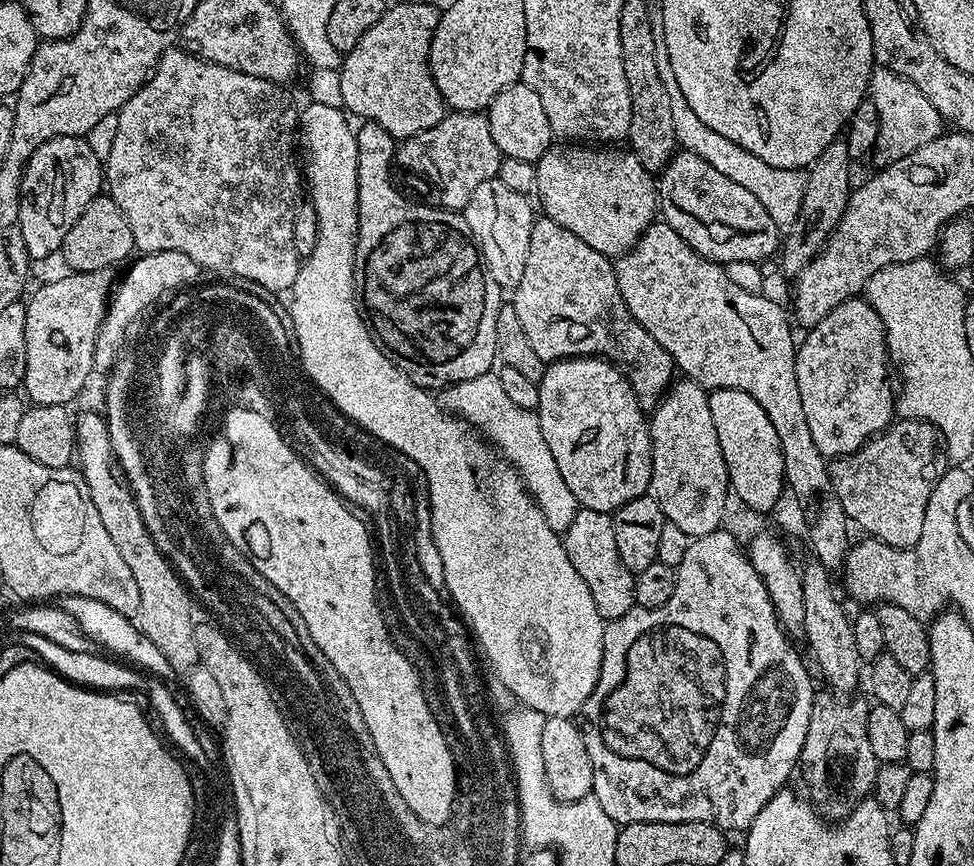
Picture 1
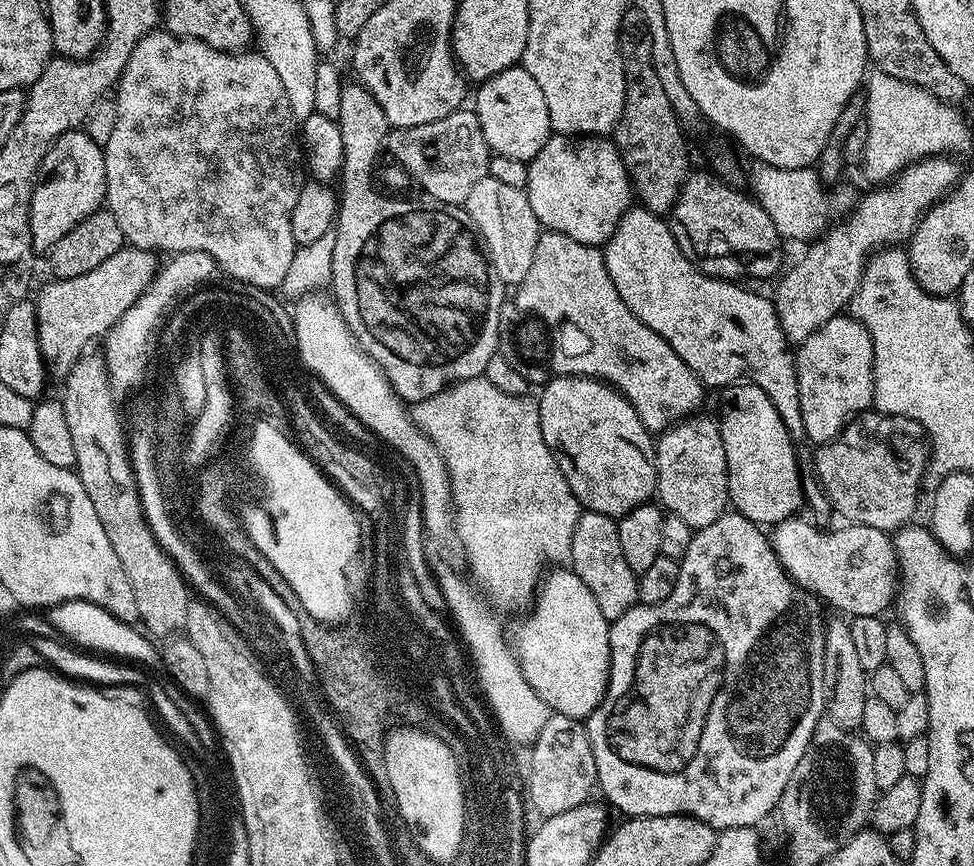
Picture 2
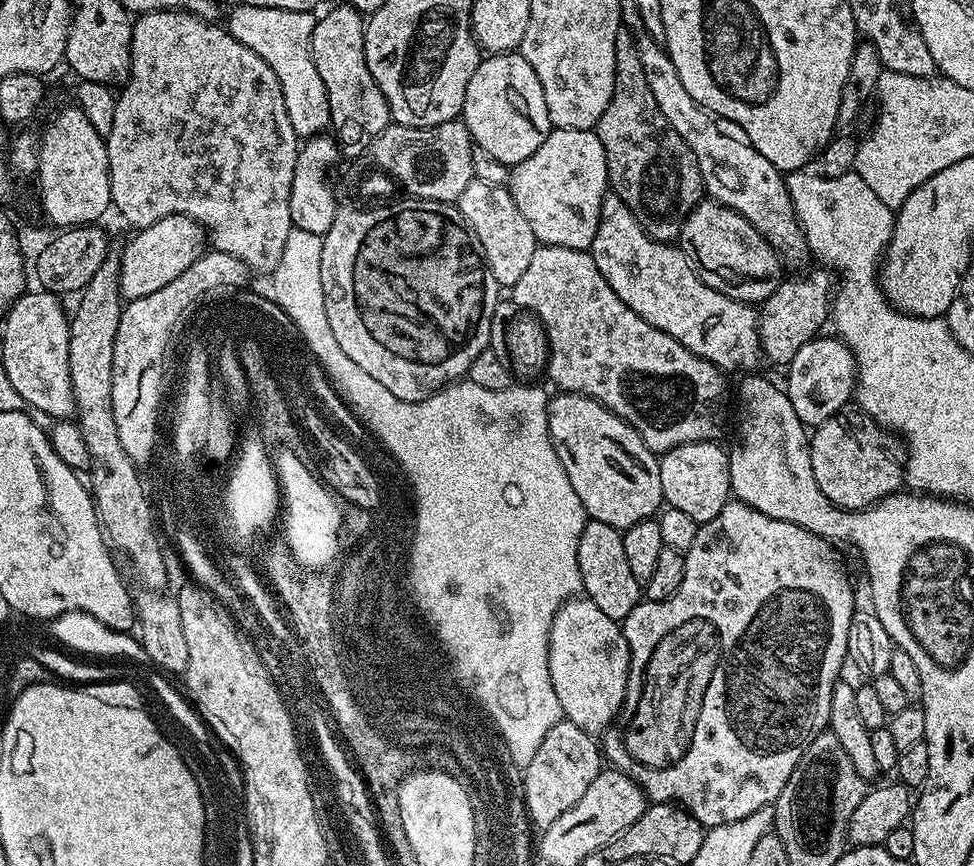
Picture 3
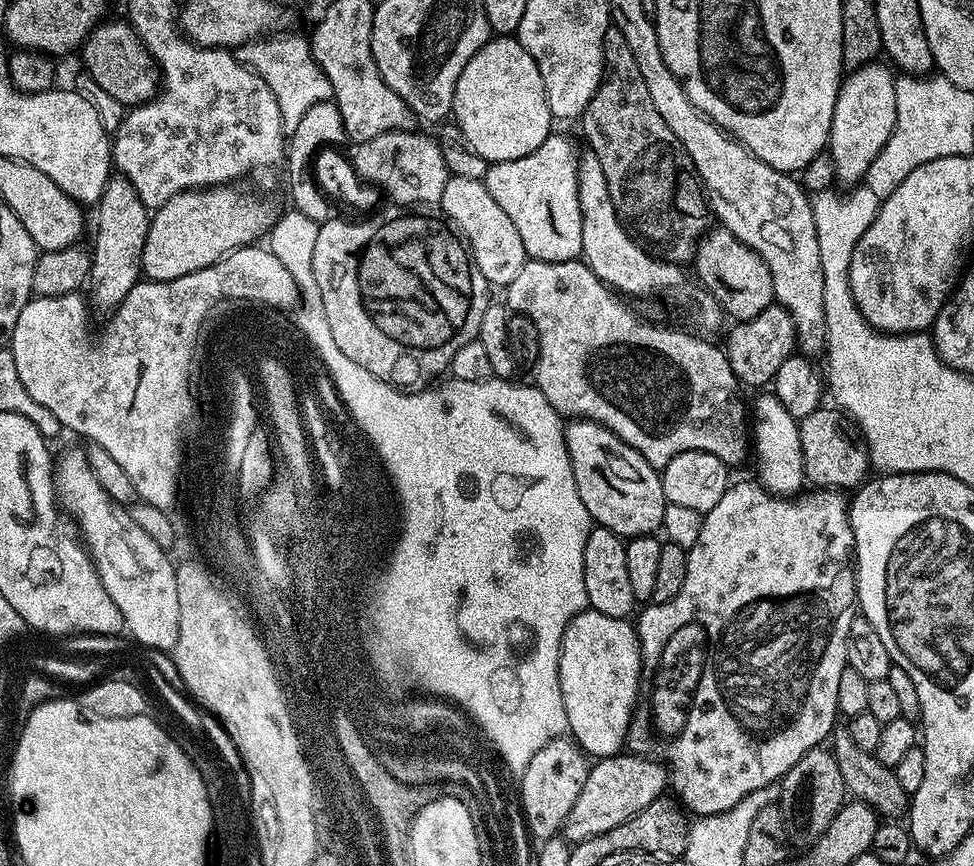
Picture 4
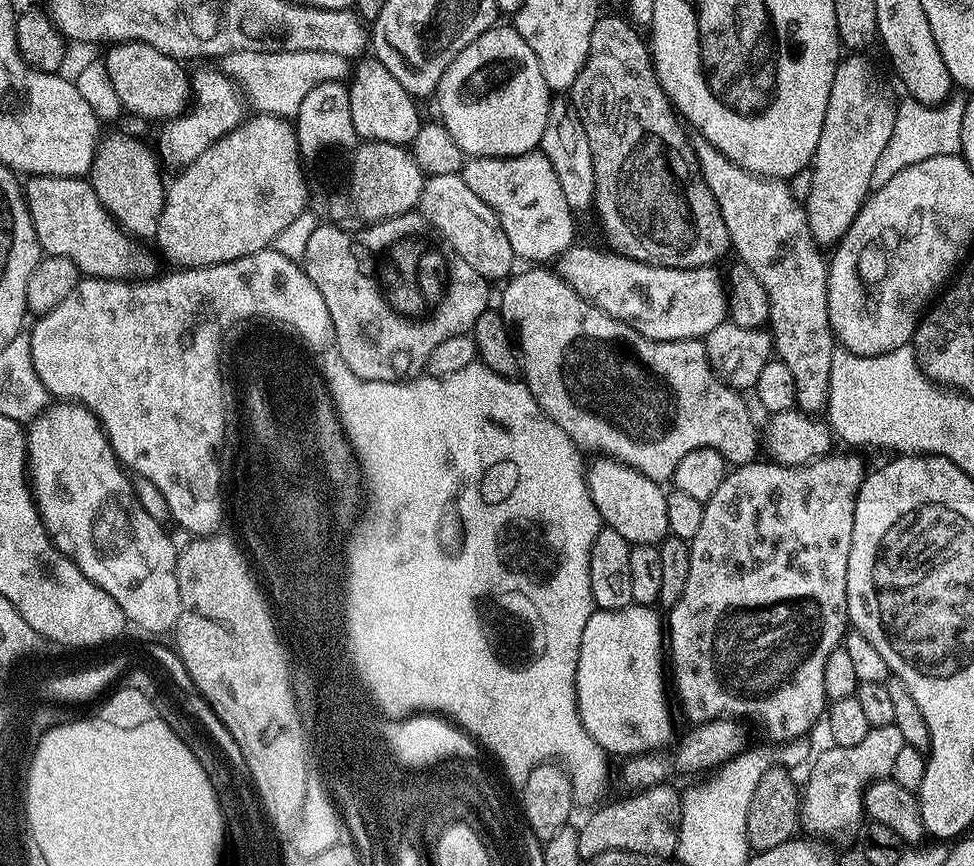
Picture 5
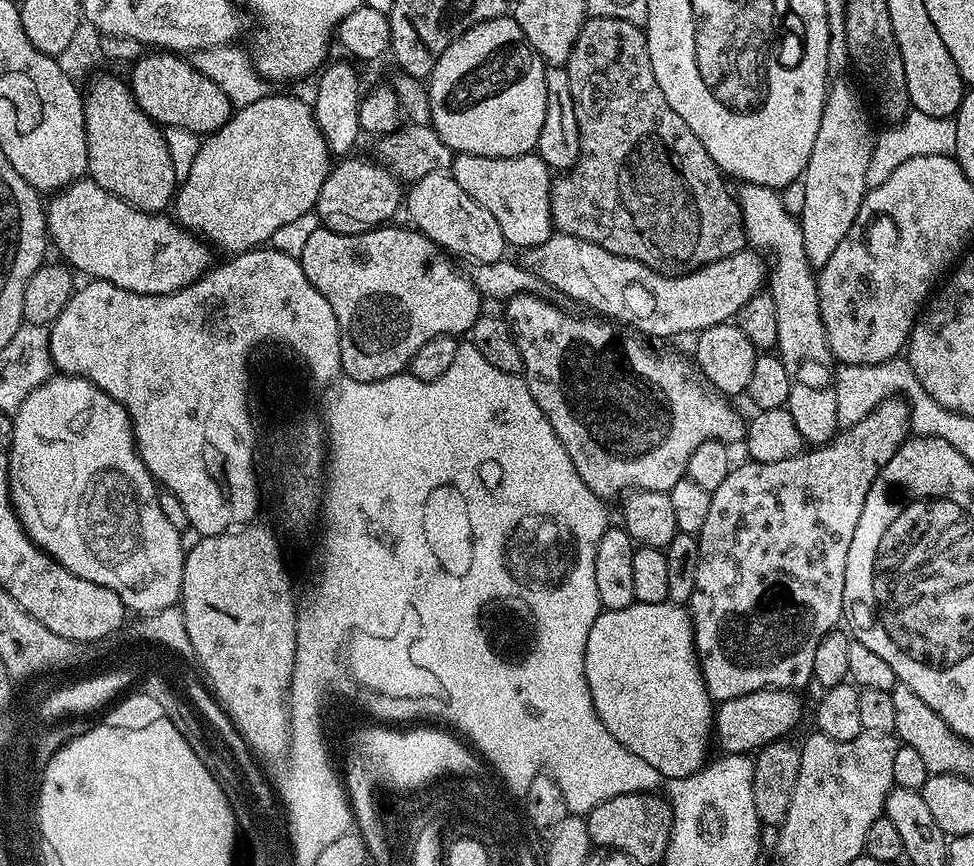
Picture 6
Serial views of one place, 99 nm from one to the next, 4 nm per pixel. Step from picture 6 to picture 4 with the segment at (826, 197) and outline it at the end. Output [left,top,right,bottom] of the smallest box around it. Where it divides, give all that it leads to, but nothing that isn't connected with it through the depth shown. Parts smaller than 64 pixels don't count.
[826,63,897,186]

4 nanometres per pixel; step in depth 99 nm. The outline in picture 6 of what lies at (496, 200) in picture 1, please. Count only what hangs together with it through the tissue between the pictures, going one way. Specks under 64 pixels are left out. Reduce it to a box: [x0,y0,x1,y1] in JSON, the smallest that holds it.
[406,170,506,264]

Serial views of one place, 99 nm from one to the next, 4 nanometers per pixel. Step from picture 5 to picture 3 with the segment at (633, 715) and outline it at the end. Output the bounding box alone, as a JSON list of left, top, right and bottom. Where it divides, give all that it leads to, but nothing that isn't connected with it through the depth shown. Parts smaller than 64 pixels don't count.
[548,598,630,733]

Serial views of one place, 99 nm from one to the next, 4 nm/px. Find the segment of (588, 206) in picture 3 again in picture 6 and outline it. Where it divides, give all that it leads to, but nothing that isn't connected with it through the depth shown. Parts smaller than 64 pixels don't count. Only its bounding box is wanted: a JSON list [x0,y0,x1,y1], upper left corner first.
[450,152,553,250]

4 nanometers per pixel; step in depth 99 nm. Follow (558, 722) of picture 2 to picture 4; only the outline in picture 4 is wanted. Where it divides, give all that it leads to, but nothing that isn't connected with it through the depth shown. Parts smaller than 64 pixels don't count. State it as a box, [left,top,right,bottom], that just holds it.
[518,738,589,841]

